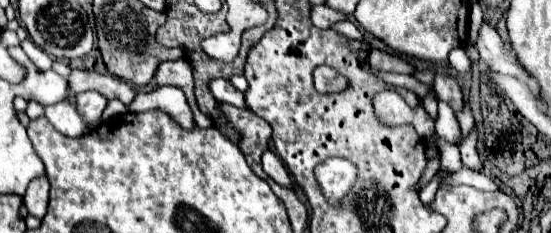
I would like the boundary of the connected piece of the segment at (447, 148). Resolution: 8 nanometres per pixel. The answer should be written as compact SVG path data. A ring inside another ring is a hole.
M438 139L438 145L442 149L442 167L448 167L452 171L458 171L462 167L458 147L454 147L454 145L450 145L450 143L442 141L442 139Z

